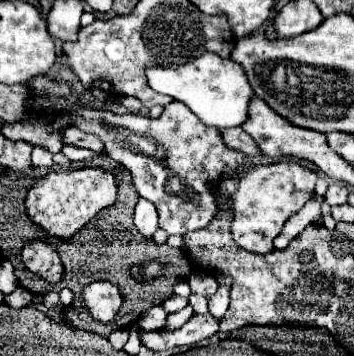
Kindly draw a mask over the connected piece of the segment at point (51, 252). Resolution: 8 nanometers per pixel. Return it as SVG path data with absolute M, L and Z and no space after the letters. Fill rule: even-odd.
M44 242L42 246L26 244L22 250L22 262L30 272L42 276L50 284L56 284L62 280L64 266L60 262L56 246L52 246L50 242Z

